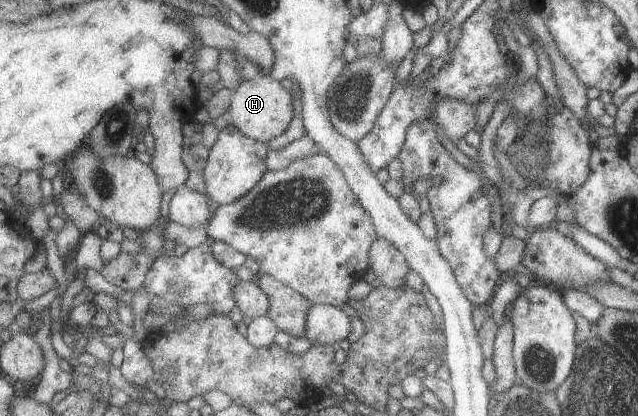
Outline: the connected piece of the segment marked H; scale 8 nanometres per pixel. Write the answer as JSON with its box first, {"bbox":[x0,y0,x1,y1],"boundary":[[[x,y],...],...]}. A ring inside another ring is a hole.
{"bbox":[229,73,294,142],"boundary":[[[262,73],[257,77],[244,80],[240,85],[240,88],[232,94],[232,103],[229,107],[229,122],[238,127],[244,135],[260,142],[270,142],[272,139],[278,138],[283,135],[292,124],[294,118],[294,97],[292,93],[282,87],[282,83],[279,80],[273,79],[270,74]]]}

